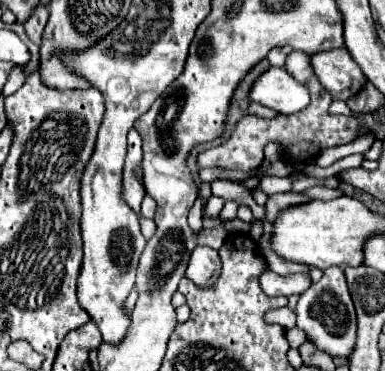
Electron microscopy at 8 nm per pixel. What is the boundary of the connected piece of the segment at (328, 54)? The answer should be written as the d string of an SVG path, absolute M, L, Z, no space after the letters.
M345 48L311 54L309 62L315 76L333 100L347 100L365 82L365 74Z

